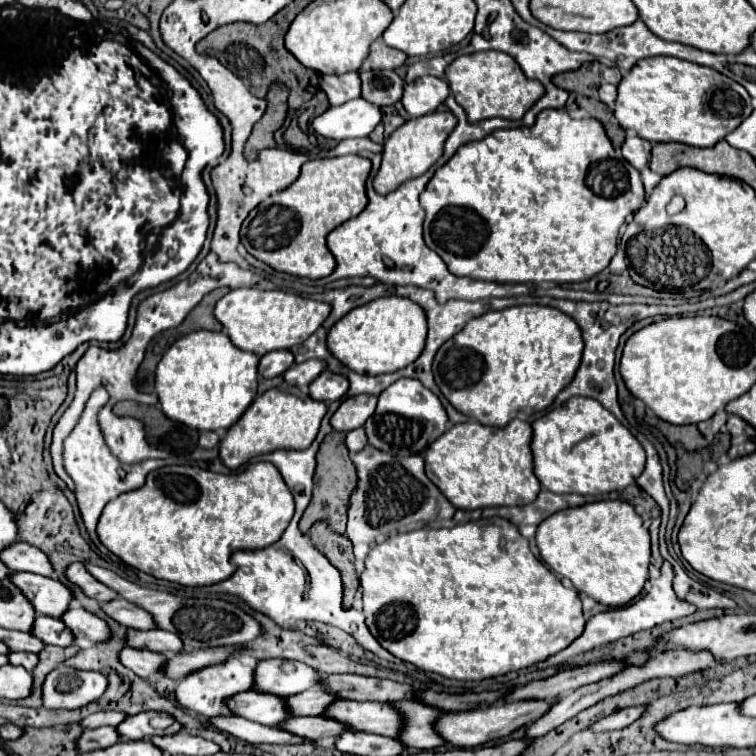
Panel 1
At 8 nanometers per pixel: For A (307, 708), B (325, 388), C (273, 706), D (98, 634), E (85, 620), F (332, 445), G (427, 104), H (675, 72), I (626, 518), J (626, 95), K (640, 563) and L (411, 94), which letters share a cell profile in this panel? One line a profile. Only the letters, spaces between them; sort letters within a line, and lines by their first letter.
A
B
C
D E
F
G L
H J
I K

